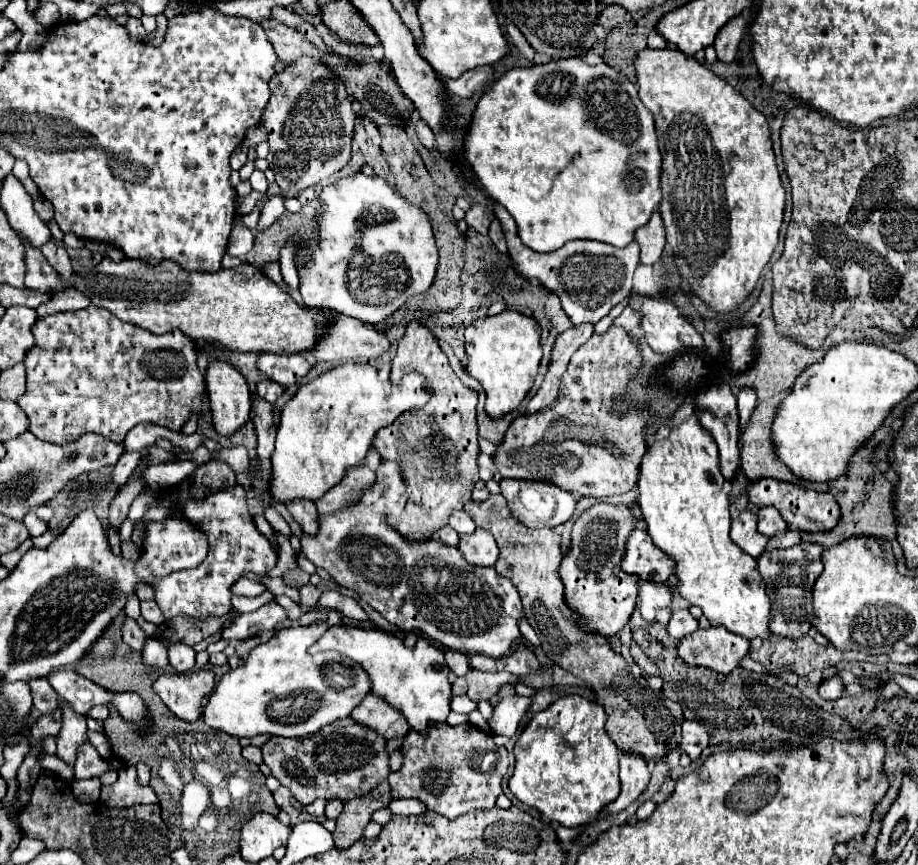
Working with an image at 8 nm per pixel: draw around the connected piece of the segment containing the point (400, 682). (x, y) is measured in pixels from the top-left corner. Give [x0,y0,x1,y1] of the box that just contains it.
[311,626,451,734]

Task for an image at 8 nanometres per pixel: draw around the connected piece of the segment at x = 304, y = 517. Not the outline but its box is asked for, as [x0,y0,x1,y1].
[287,502,319,536]

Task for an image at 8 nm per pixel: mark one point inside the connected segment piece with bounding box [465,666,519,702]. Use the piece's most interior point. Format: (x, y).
(481, 685)

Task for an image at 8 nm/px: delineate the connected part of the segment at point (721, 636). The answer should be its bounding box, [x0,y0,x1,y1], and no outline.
[679,626,749,674]

